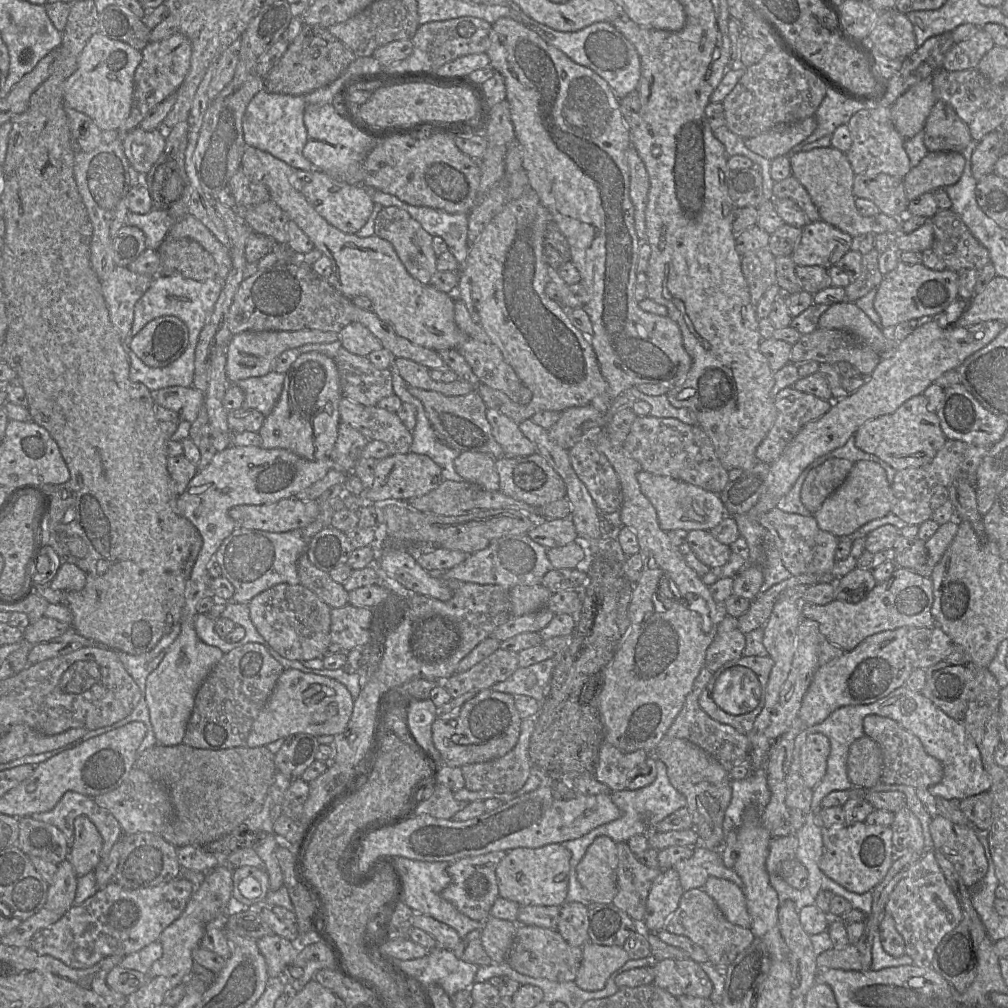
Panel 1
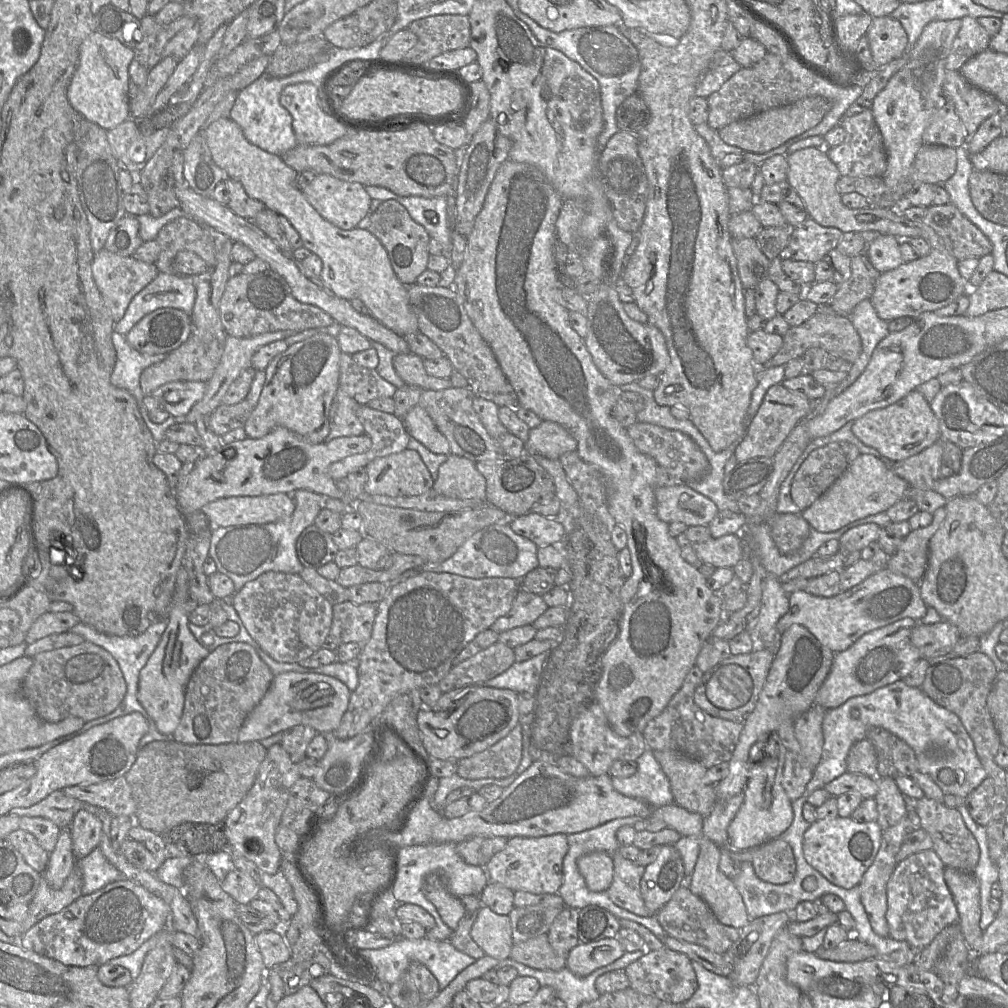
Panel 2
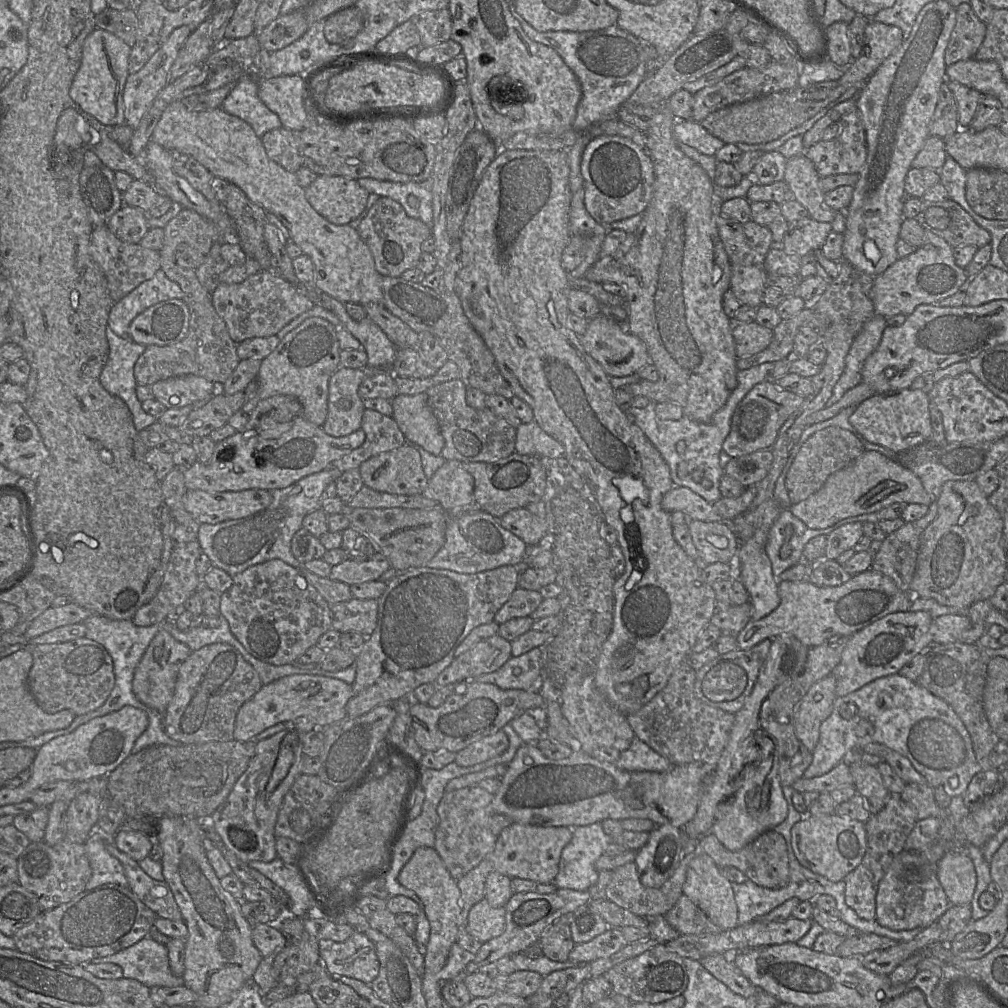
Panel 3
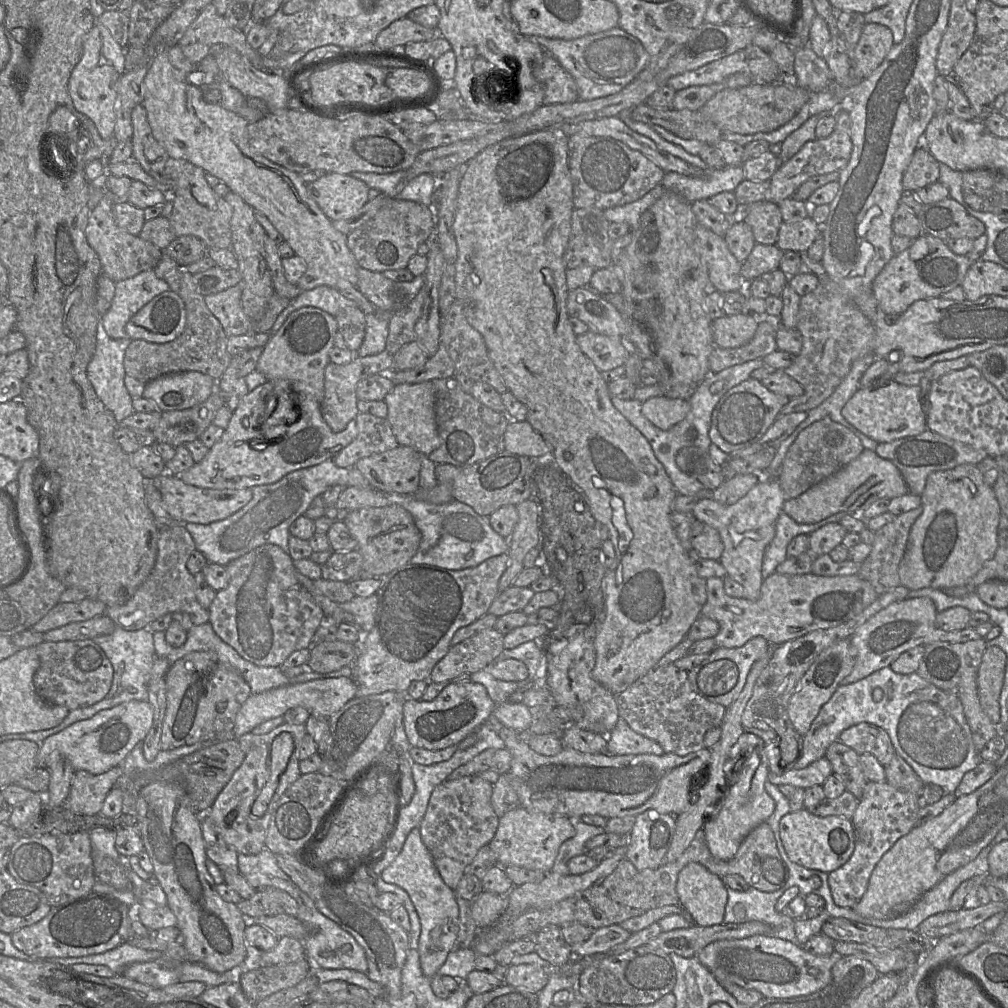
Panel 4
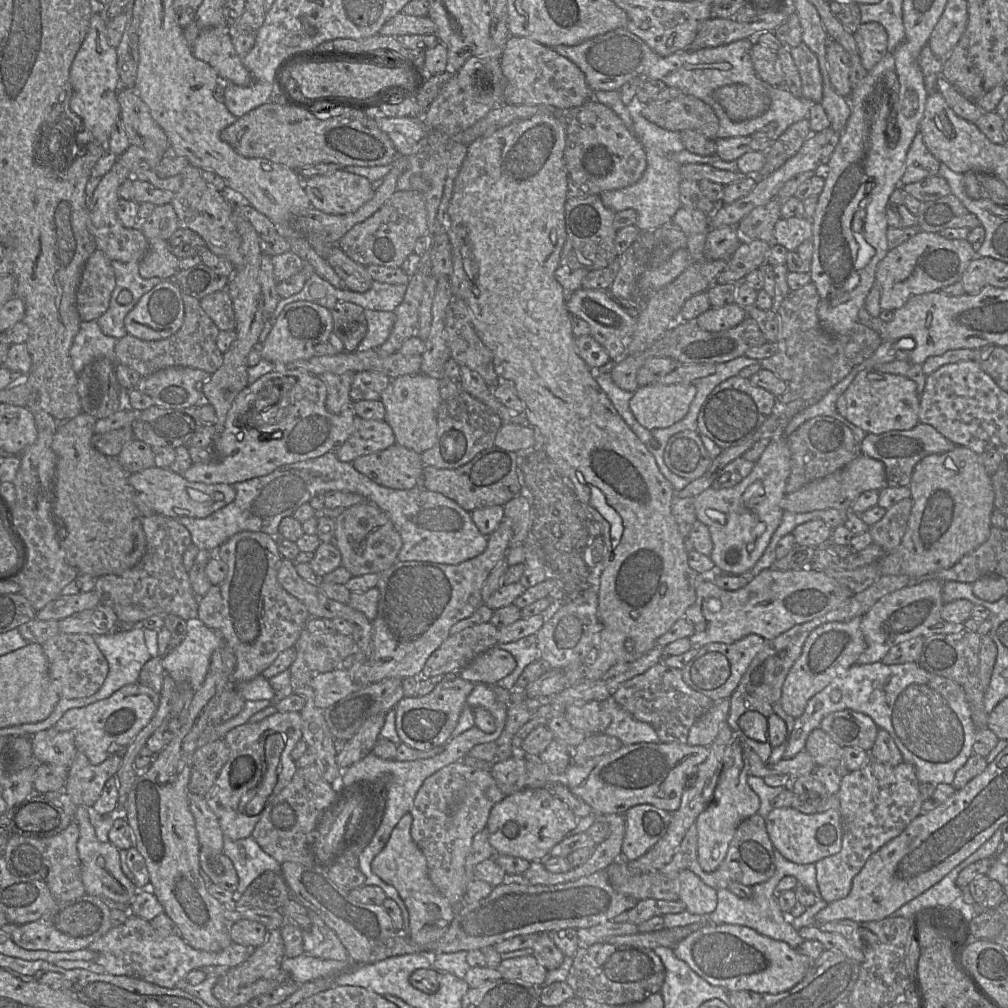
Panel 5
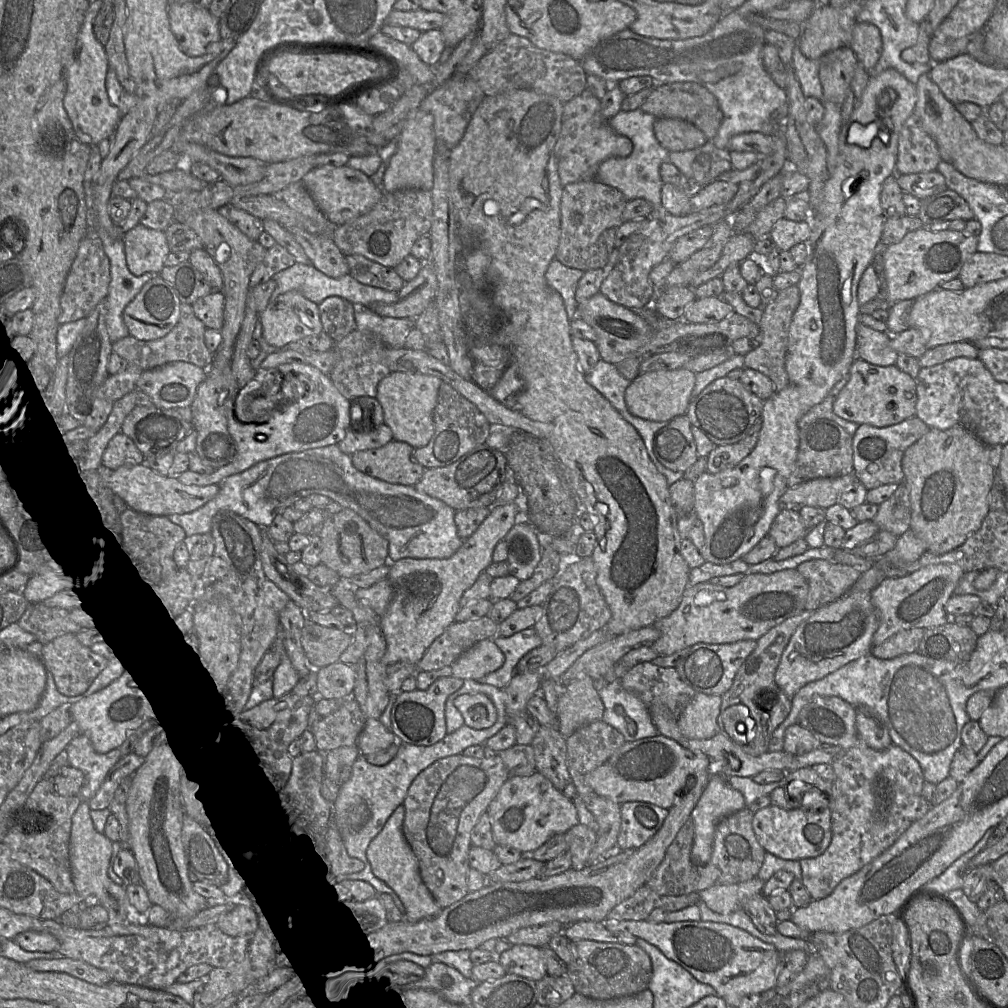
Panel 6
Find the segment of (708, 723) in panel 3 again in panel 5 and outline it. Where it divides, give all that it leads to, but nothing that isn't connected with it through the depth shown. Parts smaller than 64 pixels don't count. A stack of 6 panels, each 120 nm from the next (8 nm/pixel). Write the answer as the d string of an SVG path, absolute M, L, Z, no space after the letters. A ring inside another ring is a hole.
M660 662L644 673L622 683L615 694L615 701L636 720L648 723L656 731L660 742L687 743L688 733L692 725L704 715L713 705L714 701L709 697L691 689L683 680L682 670L673 668Z

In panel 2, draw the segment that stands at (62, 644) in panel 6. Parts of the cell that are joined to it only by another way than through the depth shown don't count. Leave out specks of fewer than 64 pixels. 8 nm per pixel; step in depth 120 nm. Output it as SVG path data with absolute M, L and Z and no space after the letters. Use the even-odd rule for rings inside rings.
M85 640L75 646L35 655L21 690L36 714L44 721L56 723L68 717L79 717L87 722L113 712L123 701L127 684L112 654Z

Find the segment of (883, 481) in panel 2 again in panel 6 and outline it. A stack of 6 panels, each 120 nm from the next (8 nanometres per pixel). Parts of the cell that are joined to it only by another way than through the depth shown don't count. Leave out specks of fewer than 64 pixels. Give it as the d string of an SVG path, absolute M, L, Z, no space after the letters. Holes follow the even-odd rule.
M854 473L809 480L797 486L787 488L781 497L781 505L788 508L813 506L827 509L839 503L842 493L849 490L850 486L857 480Z

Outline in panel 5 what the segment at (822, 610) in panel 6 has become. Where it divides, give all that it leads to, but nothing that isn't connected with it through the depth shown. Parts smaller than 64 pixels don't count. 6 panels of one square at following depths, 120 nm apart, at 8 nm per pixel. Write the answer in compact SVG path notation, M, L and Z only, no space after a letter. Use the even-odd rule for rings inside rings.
M855 617L847 622L825 623L812 630L803 645L800 657L789 670L783 683L781 703L788 715L794 719L799 718L814 695L856 664L866 648L861 622L862 617Z

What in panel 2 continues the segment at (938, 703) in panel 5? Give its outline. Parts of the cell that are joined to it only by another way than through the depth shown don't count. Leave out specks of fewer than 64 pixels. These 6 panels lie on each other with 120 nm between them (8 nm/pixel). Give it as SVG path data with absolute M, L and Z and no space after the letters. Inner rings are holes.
M898 680L827 710L822 723L824 744L821 759L804 795L809 796L815 790L823 789L847 771L846 759L850 748L866 738L866 730L870 726L881 727L908 744L915 753L918 772L928 775L944 795L966 798L987 777L973 741L958 716L935 703L921 688L910 687L903 680ZM944 769L952 771L952 784L944 784L938 778Z

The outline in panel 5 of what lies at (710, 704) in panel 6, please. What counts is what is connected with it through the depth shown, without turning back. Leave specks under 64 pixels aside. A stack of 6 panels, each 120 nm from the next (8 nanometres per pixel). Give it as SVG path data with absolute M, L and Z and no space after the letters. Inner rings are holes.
M729 699L714 701L712 707L690 728L687 744L709 747L718 736L721 727L726 724L729 711Z

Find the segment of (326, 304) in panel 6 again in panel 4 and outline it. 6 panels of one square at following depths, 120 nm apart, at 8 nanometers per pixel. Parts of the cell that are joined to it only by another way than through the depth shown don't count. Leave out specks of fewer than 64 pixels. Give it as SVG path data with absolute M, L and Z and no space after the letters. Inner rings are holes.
M345 307L334 318L346 348L357 352L365 336L365 313L358 307Z

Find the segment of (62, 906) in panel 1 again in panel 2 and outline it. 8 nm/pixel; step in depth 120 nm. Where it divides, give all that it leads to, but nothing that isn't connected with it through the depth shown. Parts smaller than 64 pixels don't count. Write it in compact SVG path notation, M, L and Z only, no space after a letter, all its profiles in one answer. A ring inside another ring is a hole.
M70 828L60 830L54 850L49 853L43 878L53 889L59 889L74 870L77 859L72 850Z

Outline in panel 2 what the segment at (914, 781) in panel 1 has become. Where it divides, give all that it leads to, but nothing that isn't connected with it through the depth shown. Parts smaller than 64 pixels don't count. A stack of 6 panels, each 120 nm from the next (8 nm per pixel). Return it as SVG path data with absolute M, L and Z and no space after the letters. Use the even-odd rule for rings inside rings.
M878 727L866 730L866 739L871 742L877 757L877 776L896 778L911 777L918 772L917 760L912 748L903 740Z

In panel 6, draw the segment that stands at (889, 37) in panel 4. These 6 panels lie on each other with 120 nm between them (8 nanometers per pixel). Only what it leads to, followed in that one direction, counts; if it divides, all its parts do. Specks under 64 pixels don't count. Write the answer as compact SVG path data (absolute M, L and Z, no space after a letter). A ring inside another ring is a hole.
M870 22L855 23L850 47L866 70L872 70L876 65L882 54L882 46L881 32L876 25Z

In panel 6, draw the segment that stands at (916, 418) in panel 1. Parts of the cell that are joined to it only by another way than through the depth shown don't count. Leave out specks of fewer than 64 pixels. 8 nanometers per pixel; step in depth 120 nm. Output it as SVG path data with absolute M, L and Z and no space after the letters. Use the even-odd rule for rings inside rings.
M856 358L850 367L850 379L838 394L833 411L839 417L859 425L888 427L916 415L917 384L897 365L878 366Z

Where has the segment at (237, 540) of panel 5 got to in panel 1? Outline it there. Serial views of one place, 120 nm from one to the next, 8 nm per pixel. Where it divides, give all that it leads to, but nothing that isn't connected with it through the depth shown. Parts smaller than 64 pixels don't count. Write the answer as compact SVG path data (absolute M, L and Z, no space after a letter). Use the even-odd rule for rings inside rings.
M277 584L253 597L248 607L257 631L284 658L302 662L328 653L331 607L302 584Z

